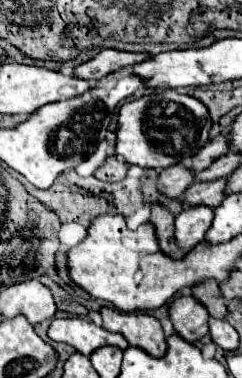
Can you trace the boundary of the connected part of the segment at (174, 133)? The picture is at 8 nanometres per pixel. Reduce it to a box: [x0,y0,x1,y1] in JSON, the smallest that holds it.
[117,91,211,169]

